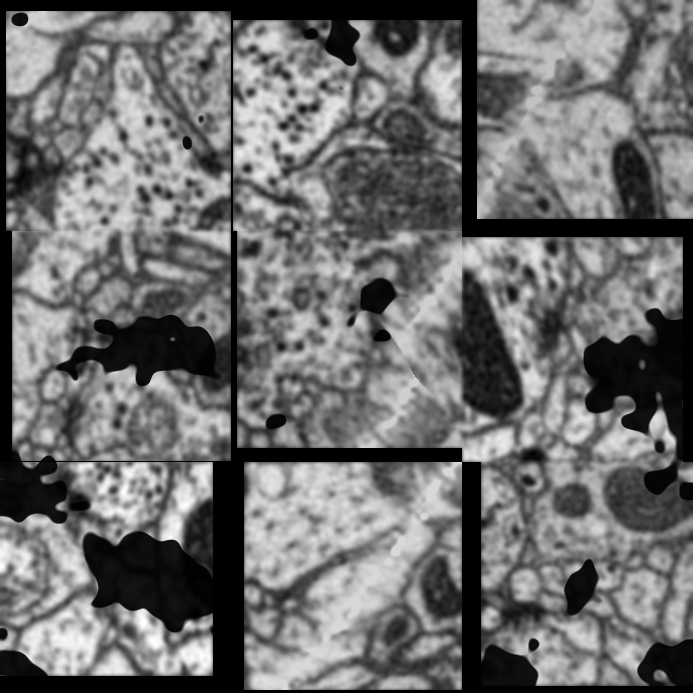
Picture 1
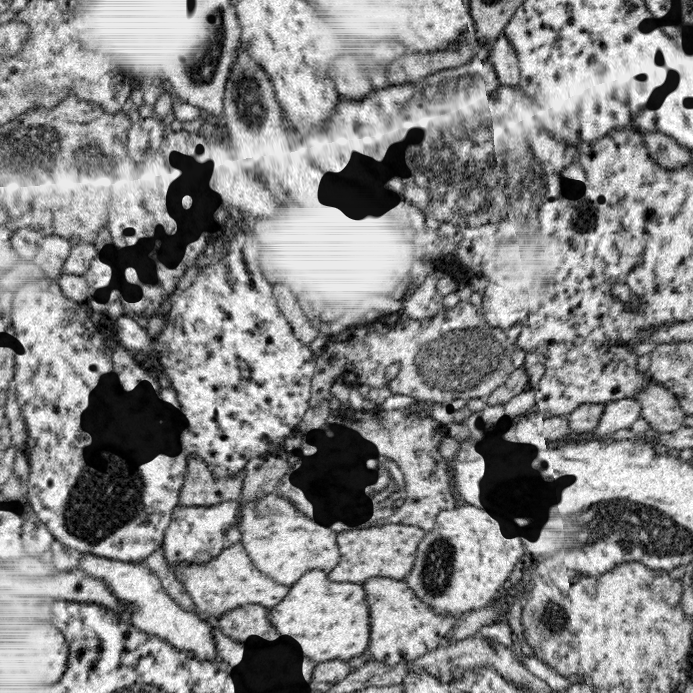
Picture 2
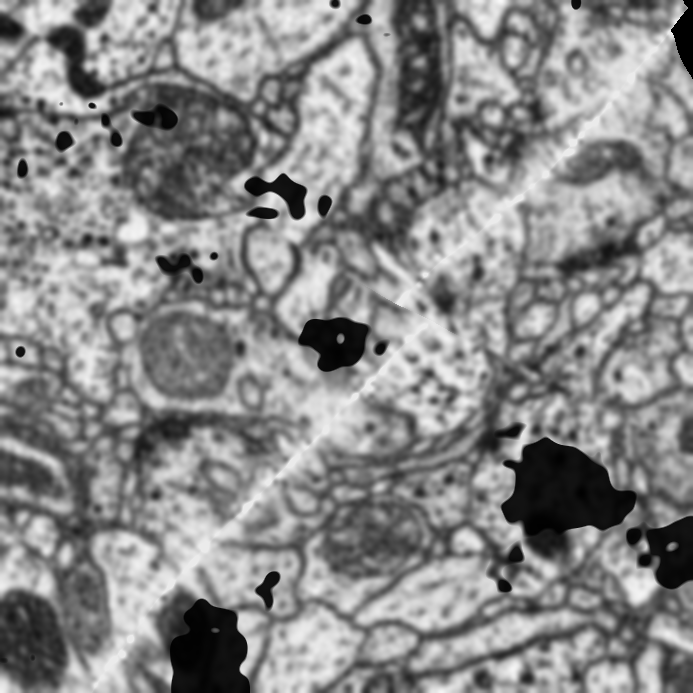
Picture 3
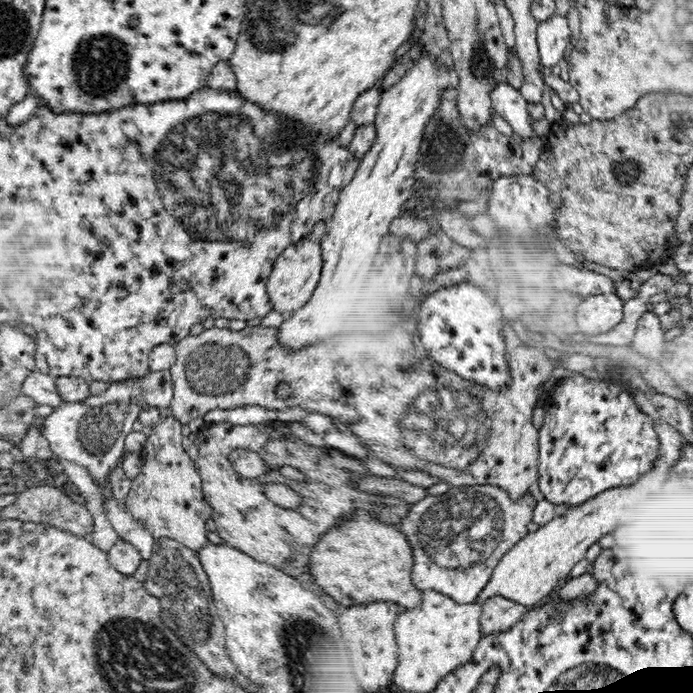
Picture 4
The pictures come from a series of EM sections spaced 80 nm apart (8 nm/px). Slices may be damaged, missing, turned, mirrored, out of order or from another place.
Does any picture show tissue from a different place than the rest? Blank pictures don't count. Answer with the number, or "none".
none

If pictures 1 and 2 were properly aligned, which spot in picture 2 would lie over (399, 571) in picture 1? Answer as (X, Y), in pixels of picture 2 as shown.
(248, 28)

